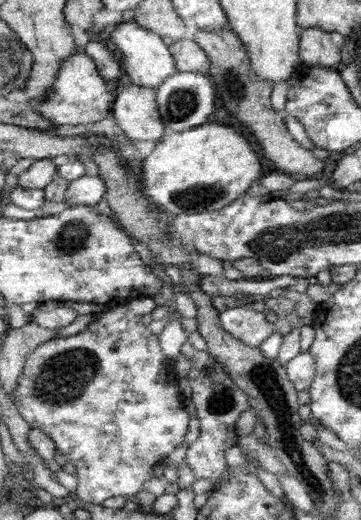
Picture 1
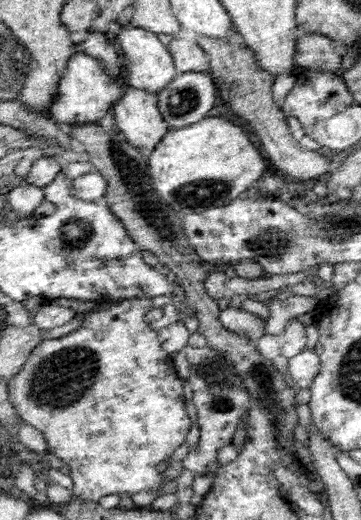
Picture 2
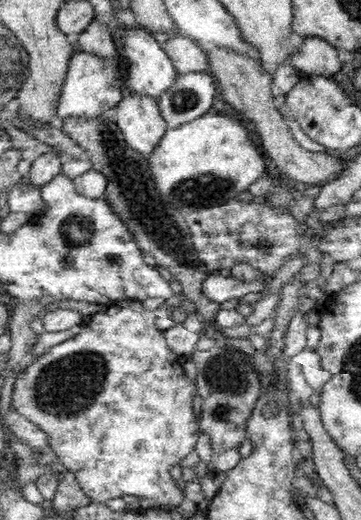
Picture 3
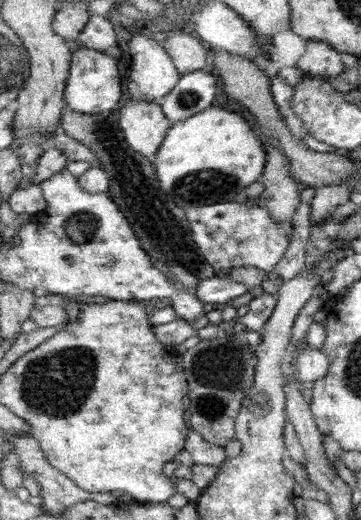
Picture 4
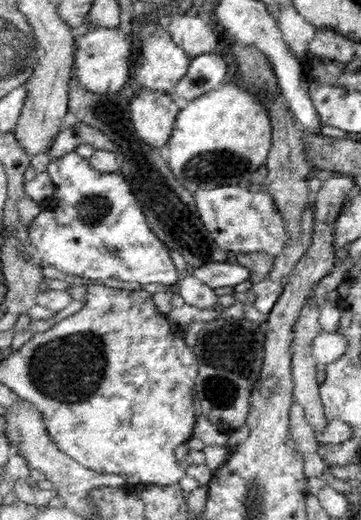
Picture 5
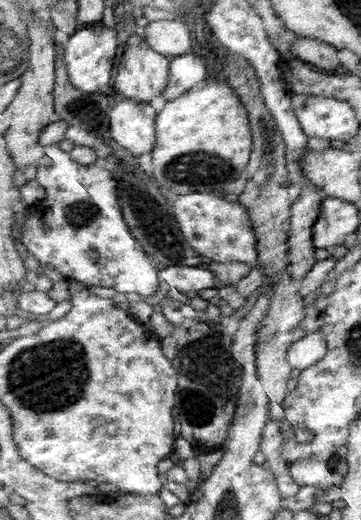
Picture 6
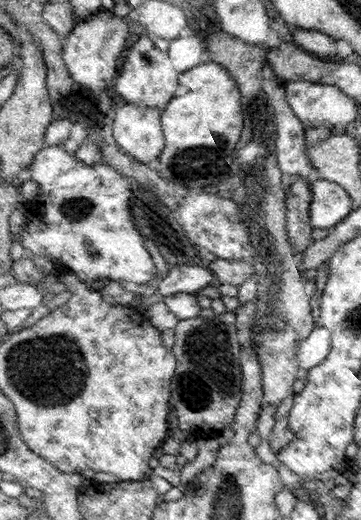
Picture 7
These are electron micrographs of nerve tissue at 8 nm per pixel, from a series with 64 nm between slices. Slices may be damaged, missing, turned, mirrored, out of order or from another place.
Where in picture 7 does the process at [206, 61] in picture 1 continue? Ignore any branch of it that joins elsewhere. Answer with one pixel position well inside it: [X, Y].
[170, 22]

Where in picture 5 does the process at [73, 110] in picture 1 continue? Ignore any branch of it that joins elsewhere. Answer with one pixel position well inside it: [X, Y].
[102, 65]

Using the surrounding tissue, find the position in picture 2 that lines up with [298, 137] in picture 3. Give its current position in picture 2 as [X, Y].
[299, 136]

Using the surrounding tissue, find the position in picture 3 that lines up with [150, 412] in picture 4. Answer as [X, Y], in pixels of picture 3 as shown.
[159, 416]

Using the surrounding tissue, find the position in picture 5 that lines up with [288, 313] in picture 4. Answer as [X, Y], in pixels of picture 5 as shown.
[297, 296]

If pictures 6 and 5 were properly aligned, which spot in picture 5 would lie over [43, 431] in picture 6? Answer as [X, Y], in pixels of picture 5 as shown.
[72, 424]

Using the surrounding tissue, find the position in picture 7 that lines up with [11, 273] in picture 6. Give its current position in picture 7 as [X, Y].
[2, 271]

